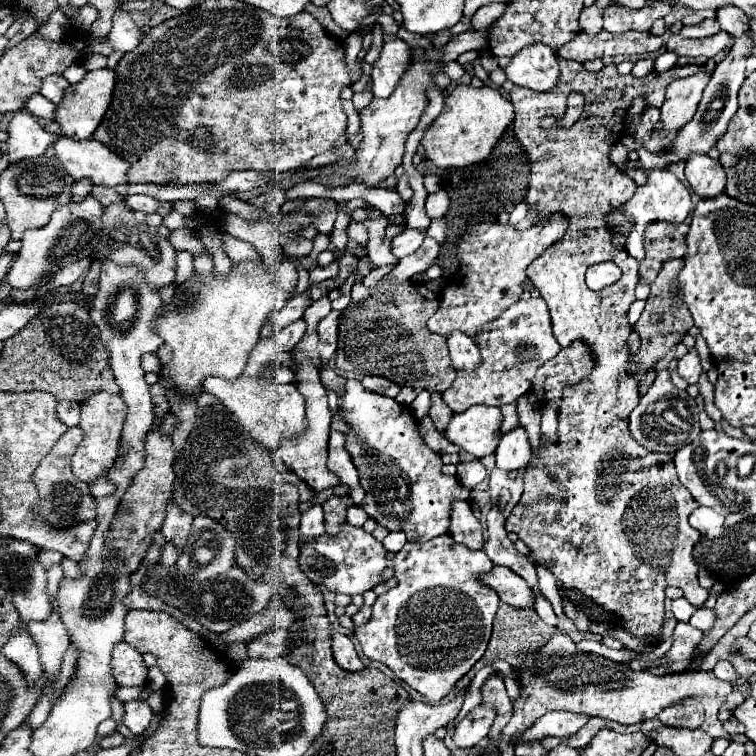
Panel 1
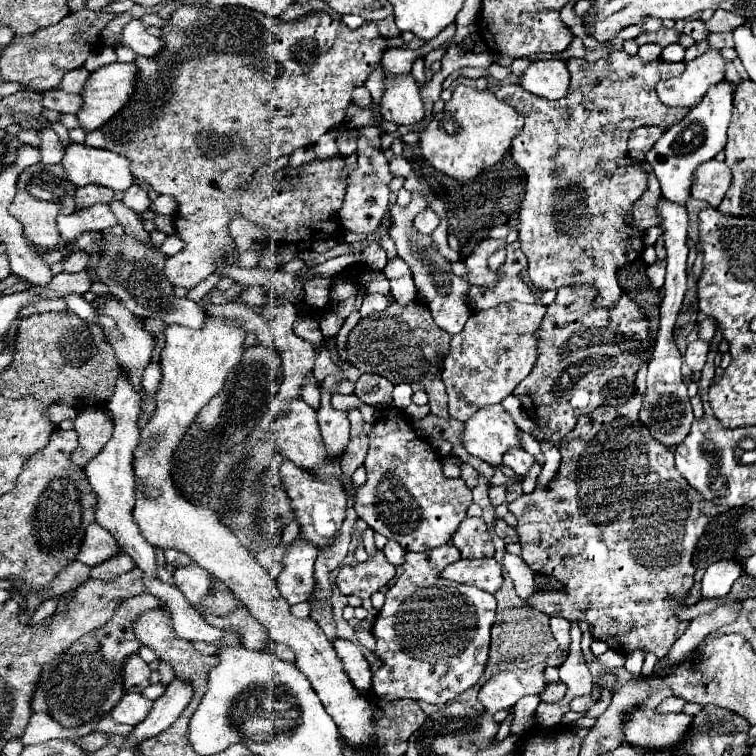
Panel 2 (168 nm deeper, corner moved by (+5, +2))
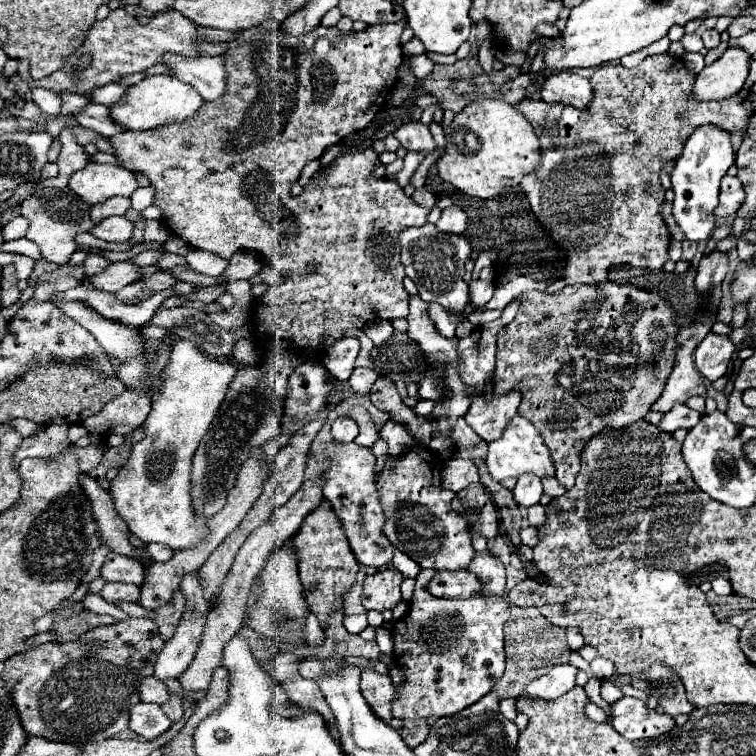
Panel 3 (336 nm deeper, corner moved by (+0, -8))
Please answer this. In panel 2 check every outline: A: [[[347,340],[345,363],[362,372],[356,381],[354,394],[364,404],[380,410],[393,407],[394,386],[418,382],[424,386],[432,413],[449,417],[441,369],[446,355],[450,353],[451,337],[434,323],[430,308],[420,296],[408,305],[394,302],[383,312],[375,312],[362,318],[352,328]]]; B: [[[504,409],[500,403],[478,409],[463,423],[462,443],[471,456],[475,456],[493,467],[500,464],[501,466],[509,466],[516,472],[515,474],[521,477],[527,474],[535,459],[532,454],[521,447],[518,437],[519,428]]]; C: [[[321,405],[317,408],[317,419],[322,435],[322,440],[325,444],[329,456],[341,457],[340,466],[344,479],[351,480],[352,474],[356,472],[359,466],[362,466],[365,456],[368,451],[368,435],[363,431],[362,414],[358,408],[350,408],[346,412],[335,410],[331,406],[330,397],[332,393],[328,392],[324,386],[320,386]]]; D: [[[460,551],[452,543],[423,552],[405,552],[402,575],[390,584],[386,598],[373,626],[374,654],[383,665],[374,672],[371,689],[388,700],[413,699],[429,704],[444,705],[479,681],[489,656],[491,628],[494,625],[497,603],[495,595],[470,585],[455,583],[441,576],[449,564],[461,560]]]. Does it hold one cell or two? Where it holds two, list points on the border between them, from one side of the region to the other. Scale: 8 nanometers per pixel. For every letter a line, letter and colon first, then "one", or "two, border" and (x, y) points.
A: two, border (362, 373), (378, 373), (395, 384)
B: two, border (520, 447), (510, 446), (502, 454), (501, 463)
C: two, border (345, 412), (349, 421), (350, 434), (348, 443), (341, 456)
D: one

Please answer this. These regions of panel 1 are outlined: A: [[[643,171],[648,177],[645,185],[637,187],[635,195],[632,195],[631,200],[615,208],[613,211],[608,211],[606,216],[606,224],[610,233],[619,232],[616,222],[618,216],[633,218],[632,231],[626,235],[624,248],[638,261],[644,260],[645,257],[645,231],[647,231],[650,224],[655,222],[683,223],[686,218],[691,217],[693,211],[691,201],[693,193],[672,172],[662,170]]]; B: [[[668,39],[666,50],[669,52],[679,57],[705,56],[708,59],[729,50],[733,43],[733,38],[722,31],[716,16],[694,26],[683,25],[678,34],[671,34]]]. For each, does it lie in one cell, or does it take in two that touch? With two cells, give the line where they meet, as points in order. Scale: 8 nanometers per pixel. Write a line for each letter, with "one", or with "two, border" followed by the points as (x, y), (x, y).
A: one
B: two, border (721, 31), (699, 38), (690, 38), (678, 34)

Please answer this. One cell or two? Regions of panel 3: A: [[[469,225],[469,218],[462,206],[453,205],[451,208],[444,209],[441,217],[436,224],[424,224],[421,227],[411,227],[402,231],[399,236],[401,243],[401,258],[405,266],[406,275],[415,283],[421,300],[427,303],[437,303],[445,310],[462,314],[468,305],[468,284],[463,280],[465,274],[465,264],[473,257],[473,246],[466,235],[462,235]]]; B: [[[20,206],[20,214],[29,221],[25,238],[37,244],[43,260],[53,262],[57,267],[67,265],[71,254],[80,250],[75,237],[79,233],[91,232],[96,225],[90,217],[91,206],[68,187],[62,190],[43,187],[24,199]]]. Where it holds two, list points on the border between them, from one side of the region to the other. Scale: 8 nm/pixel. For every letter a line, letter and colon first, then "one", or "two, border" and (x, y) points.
A: two, border (434, 226), (443, 231), (461, 234)
B: one

